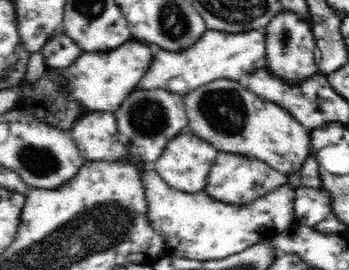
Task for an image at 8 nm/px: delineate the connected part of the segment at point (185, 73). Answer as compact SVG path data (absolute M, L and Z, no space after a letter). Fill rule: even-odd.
M207 28L204 34L196 38L196 42L193 42L192 46L188 46L186 50L170 51L155 47L152 62L134 91L162 89L184 95L214 80L240 81L240 78L250 74L252 70L266 66L266 47L267 40L263 29L230 33Z

